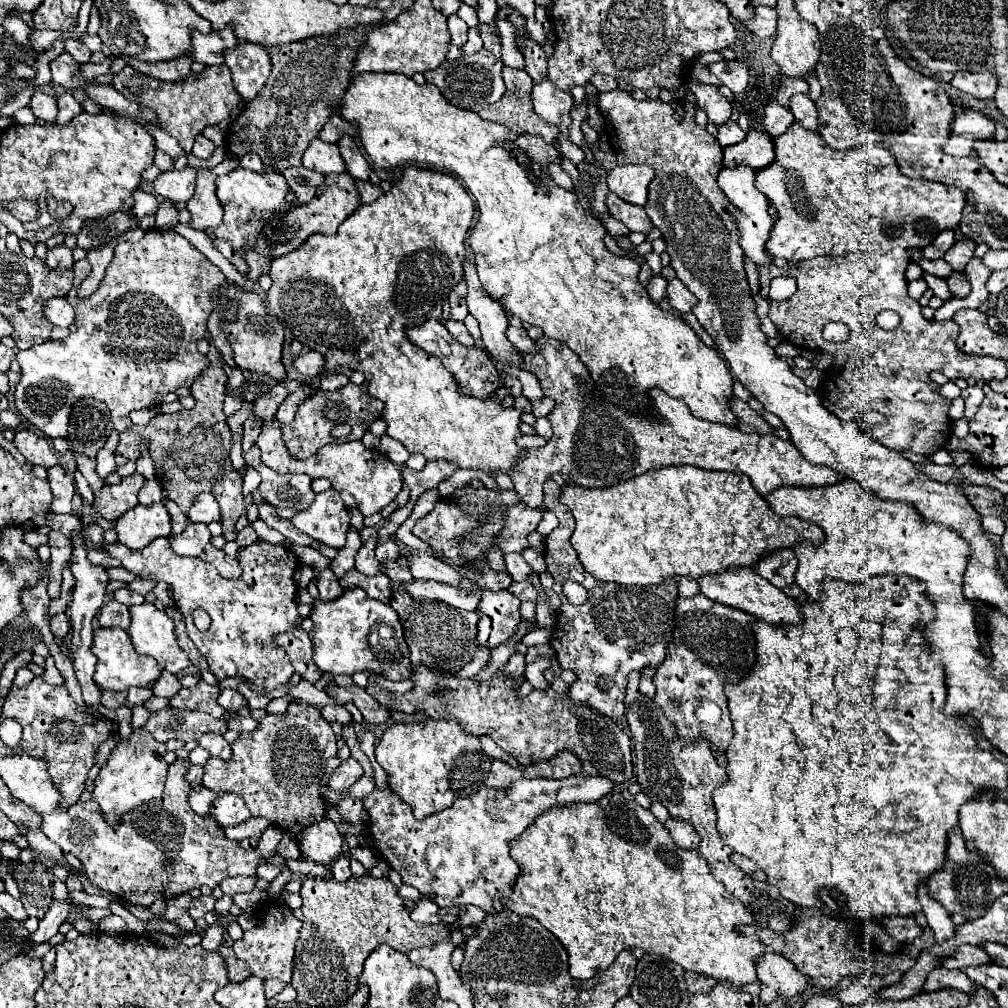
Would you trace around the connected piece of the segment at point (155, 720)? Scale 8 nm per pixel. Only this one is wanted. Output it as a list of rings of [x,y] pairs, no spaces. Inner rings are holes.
[[[167,708],[161,712],[153,712],[145,728],[159,742],[167,742],[171,738],[189,742],[189,740],[197,740],[205,732],[225,734],[227,722],[215,720],[205,712],[175,712],[173,708]]]

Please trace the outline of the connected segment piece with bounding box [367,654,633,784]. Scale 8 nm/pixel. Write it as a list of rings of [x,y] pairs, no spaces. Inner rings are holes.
[[[513,654],[503,668],[491,682],[477,684],[471,678],[453,678],[441,676],[437,670],[427,668],[413,668],[409,680],[415,682],[415,688],[407,694],[393,694],[387,692],[373,682],[367,686],[367,692],[373,694],[383,706],[391,710],[401,710],[413,714],[417,708],[423,710],[429,718],[443,718],[443,720],[457,720],[463,732],[471,736],[489,734],[497,746],[509,752],[519,764],[537,764],[559,750],[571,750],[583,764],[583,770],[591,776],[607,776],[617,784],[627,782],[633,776],[633,746],[629,734],[615,724],[611,718],[597,716],[585,706],[573,704],[567,694],[557,694],[555,690],[541,692],[533,690],[523,700],[513,694],[513,680],[525,672],[525,656]]]

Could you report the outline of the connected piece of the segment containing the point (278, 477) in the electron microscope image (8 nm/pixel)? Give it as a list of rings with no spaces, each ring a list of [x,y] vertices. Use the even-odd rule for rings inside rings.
[[[251,448],[245,454],[245,462],[253,466],[261,474],[261,496],[275,508],[293,508],[295,512],[303,512],[315,500],[315,492],[311,490],[311,478],[305,474],[279,474],[267,468],[259,460],[259,448]]]

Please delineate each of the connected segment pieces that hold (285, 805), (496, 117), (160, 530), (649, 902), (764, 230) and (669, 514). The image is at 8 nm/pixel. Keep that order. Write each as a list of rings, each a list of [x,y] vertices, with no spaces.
[[[293,702],[285,714],[267,714],[259,722],[259,730],[247,732],[247,736],[241,734],[231,748],[231,760],[207,760],[203,776],[205,788],[219,796],[241,796],[251,816],[267,818],[295,840],[305,826],[325,818],[325,800],[319,794],[319,782],[325,776],[327,760],[337,754],[337,740],[331,724],[315,706]]]
[[[503,68],[503,80],[507,86],[507,92],[501,96],[501,100],[497,100],[495,104],[485,106],[479,116],[487,122],[495,122],[495,124],[503,124],[509,130],[513,130],[515,134],[537,134],[541,136],[547,144],[553,144],[559,136],[559,130],[543,120],[539,120],[539,116],[535,116],[533,110],[533,100],[531,100],[531,88],[533,88],[533,80],[525,70],[515,70],[515,68]]]
[[[163,504],[135,506],[115,522],[119,542],[131,550],[145,548],[159,536],[171,534],[169,512]]]
[[[611,792],[609,796],[603,796],[601,800],[591,802],[591,804],[579,802],[579,804],[571,804],[567,808],[553,808],[551,812],[545,812],[543,816],[539,816],[539,820],[535,820],[519,838],[515,838],[511,842],[511,856],[519,864],[521,872],[513,886],[513,894],[507,900],[507,908],[519,916],[531,916],[531,918],[539,920],[547,930],[551,930],[561,940],[561,944],[565,946],[565,950],[569,954],[569,974],[573,978],[581,978],[581,980],[593,978],[601,970],[607,970],[613,964],[613,960],[619,956],[621,950],[639,946],[643,952],[653,952],[657,956],[665,956],[689,972],[711,976],[717,982],[727,982],[727,984],[731,984],[733,990],[741,988],[743,984],[759,982],[759,978],[755,974],[757,958],[763,956],[763,952],[769,952],[769,948],[763,948],[763,944],[759,944],[759,940],[751,940],[751,936],[747,936],[747,932],[751,932],[751,924],[753,926],[757,924],[753,914],[749,910],[745,910],[743,904],[739,900],[735,900],[735,896],[731,896],[723,888],[723,884],[719,884],[711,876],[707,862],[699,856],[697,850],[683,850],[683,848],[675,846],[667,828],[649,810],[645,810],[637,802],[623,800],[621,794]]]
[[[723,168],[719,172],[719,186],[723,192],[727,192],[729,200],[739,208],[735,212],[737,228],[739,228],[739,244],[745,250],[745,256],[755,262],[757,266],[773,266],[769,254],[765,252],[765,246],[761,246],[761,238],[769,238],[769,232],[773,228],[773,216],[769,214],[769,202],[759,190],[755,188],[755,170],[753,168]]]
[[[665,466],[663,470],[651,470],[645,476],[609,488],[565,486],[559,502],[575,516],[571,544],[577,550],[583,568],[597,580],[619,584],[651,586],[669,582],[675,576],[699,580],[703,576],[723,574],[731,568],[753,568],[769,552],[795,548],[799,540],[819,544],[825,538],[823,530],[815,524],[807,524],[793,516],[777,516],[745,474],[713,472],[697,466]]]

